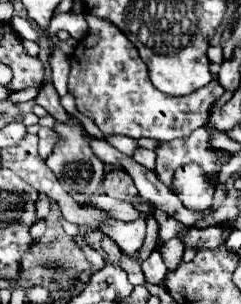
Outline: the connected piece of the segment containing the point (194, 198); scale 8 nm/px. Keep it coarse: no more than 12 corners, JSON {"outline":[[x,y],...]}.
{"outline":[[198,164],[174,174],[174,194],[188,210],[212,208],[214,186]]}

